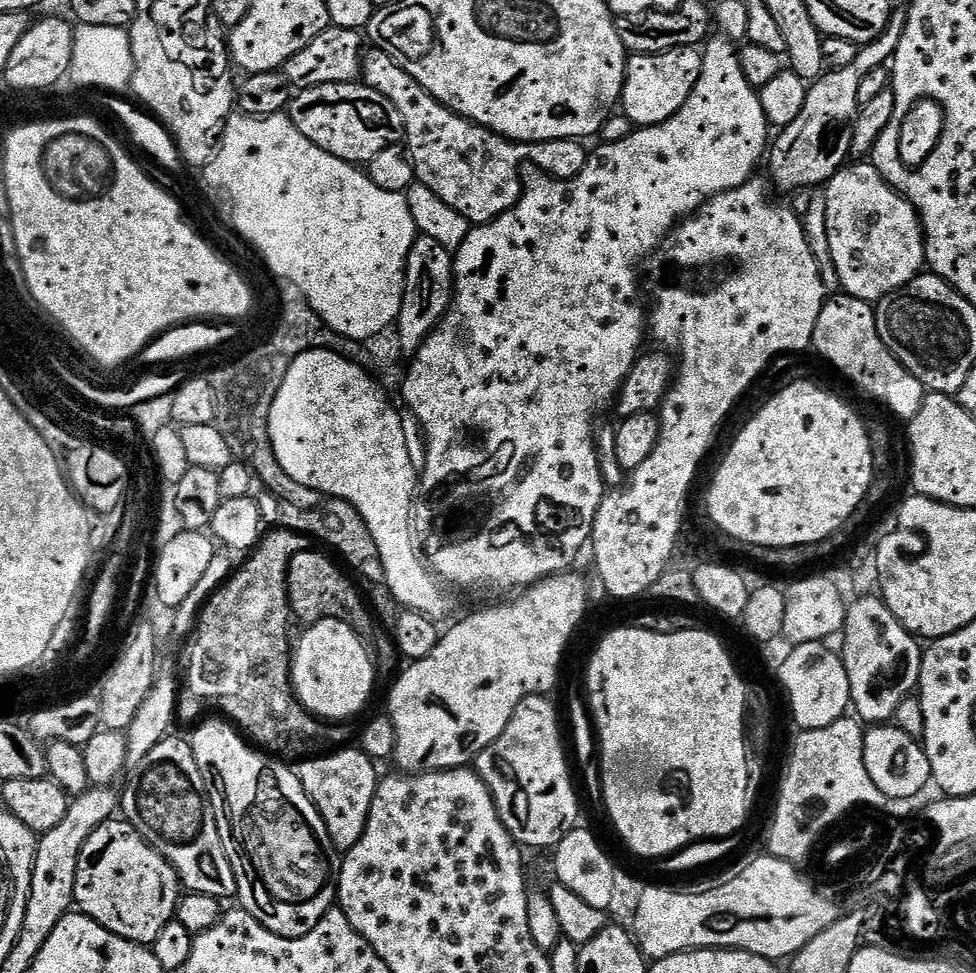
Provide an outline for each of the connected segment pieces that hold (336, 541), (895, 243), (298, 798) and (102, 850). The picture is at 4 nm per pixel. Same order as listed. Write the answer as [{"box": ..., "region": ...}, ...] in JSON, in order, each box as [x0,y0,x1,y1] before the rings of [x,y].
[{"box":[282,498,384,586],"region":[[[328,498],[309,512],[305,508],[284,504],[282,520],[292,531],[299,532],[313,541],[321,540],[322,543],[329,544],[337,557],[344,556],[343,563],[349,569],[352,567],[358,575],[365,576],[370,583],[378,586],[384,584],[384,567],[378,554],[378,546],[374,546],[374,538],[370,538],[370,530],[362,514],[358,514],[358,510],[350,506],[350,502]]]},{"box":[822,162,926,302],"region":[[[852,162],[841,168],[828,179],[822,195],[826,198],[830,258],[840,279],[839,287],[847,295],[879,302],[921,275],[926,261],[920,214],[885,182],[872,163]]]},{"box":[190,718,338,940],"region":[[[208,718],[200,723],[195,725],[197,728],[193,730],[192,736],[190,735],[190,743],[194,750],[194,762],[198,762],[202,782],[206,782],[206,790],[212,803],[214,818],[218,822],[218,834],[222,838],[222,846],[226,850],[226,854],[230,858],[230,866],[234,870],[239,907],[243,908],[245,912],[249,912],[263,928],[282,938],[290,938],[291,940],[302,938],[306,934],[310,934],[310,930],[314,930],[314,926],[318,926],[318,922],[322,922],[324,915],[332,909],[338,900],[338,853],[332,844],[330,834],[326,830],[326,822],[322,822],[314,802],[310,802],[299,775],[293,769],[291,772],[288,769],[291,767],[283,759],[273,758],[271,755],[265,754],[259,747],[249,743],[231,723],[225,722],[223,719]]]},{"box":[75,818,182,946],"region":[[[113,818],[107,820],[102,826],[98,826],[98,830],[94,830],[94,834],[90,834],[90,838],[86,838],[86,842],[82,846],[82,854],[78,858],[78,878],[76,879],[76,899],[75,907],[84,915],[91,918],[94,922],[98,922],[106,930],[110,930],[116,936],[121,936],[127,940],[132,940],[135,944],[143,944],[145,946],[155,945],[158,934],[162,934],[162,930],[172,921],[176,914],[176,906],[180,902],[182,895],[182,885],[176,871],[170,866],[170,862],[162,854],[158,854],[158,850],[154,850],[143,840],[142,837],[134,830],[134,826],[123,818]]]}]

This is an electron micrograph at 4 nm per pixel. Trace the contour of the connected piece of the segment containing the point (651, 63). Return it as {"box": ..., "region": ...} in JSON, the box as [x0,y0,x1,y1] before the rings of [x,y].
{"box":[619,47,703,128],"region":[[[699,47],[629,55],[619,102],[623,115],[628,116],[636,128],[649,128],[666,122],[666,118],[674,118],[674,114],[682,110],[686,98],[690,98],[690,90],[694,90],[698,74],[702,74],[703,61]]]}

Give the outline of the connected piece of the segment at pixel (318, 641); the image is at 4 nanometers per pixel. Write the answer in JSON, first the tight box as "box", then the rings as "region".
{"box":[292,620,376,722],"region":[[[319,620],[317,624],[309,624],[303,629],[304,633],[294,644],[292,657],[292,683],[301,704],[311,715],[323,718],[328,722],[344,722],[355,712],[364,708],[364,703],[372,696],[372,687],[376,684],[376,668],[372,665],[372,656],[368,653],[365,641],[346,622],[337,620]]]}

